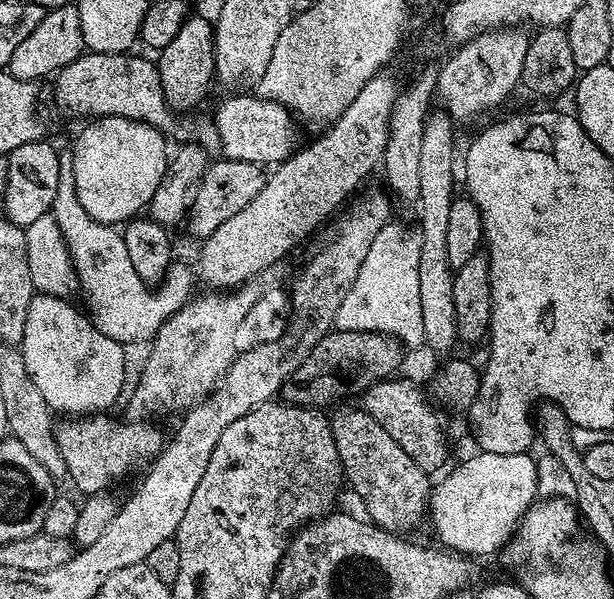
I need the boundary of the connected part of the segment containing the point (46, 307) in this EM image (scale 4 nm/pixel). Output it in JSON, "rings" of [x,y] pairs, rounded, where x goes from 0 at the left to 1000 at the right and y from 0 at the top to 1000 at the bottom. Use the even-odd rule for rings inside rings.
{"rings":[[[55,491],[44,516],[44,549],[37,549],[37,569],[31,576],[37,609],[44,609],[50,636],[57,636],[64,656],[70,656],[70,669],[77,669],[77,676],[88,688],[106,686],[99,689],[112,696],[143,696],[153,689],[176,688],[176,679],[195,663],[197,651],[199,659],[205,651],[205,581],[174,563],[174,556],[161,556],[143,524],[130,511],[117,513],[112,504],[111,497]]]}

